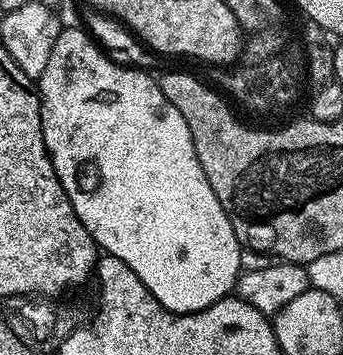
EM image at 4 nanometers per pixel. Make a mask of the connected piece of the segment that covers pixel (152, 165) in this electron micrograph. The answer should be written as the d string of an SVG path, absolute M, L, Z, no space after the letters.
M63 28L56 36L56 44L52 44L52 56L48 56L48 64L44 72L36 80L38 101L42 103L42 131L44 132L44 144L46 155L52 160L52 168L84 228L88 228L90 235L94 237L95 247L99 251L116 256L116 260L124 260L136 276L156 296L156 300L165 310L171 310L174 314L191 314L207 310L212 304L216 304L221 298L227 297L237 287L238 275L242 273L242 251L244 249L239 242L220 200L216 200L216 192L212 192L212 184L208 184L208 176L204 176L204 168L200 168L200 160L196 160L196 148L192 144L192 132L188 132L188 123L172 104L160 92L158 78L148 74L145 69L135 68L133 65L123 64L115 60L106 50L102 49L85 29L70 30Z

